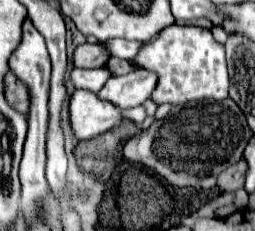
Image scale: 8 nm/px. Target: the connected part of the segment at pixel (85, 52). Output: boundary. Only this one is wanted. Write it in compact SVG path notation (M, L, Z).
M95 43L95 45L79 45L75 49L75 65L77 67L87 67L87 69L95 69L95 67L103 67L107 61L109 61L109 51L101 45L101 43Z

